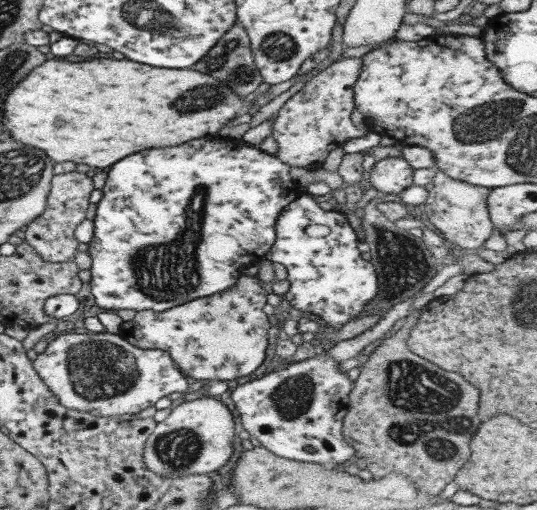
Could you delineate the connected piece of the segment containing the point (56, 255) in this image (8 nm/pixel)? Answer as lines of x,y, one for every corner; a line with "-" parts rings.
71,171
69,173
55,175
51,181
47,208
35,221
27,226
23,232
24,241
37,252
41,260
51,264
71,262
75,254
85,246
81,245
74,236
75,229
86,219
89,207
89,199
93,187
93,179
85,173

